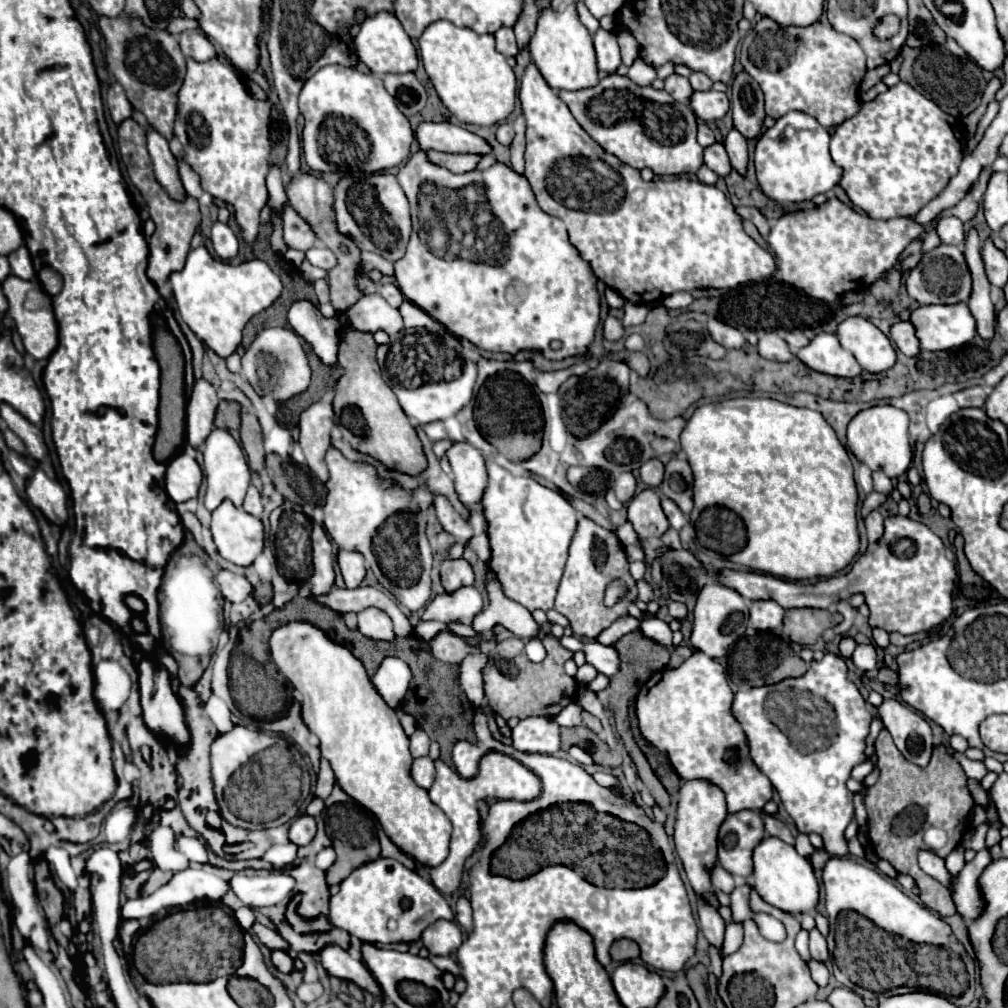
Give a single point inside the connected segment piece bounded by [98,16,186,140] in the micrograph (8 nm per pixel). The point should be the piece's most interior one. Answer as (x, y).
(149, 64)

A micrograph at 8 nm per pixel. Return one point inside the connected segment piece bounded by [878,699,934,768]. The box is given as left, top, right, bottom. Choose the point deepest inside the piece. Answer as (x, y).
(911, 733)

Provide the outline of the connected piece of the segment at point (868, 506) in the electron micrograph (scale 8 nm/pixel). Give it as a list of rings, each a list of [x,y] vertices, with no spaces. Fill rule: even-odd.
[[[872,492],[868,494],[868,498],[864,500],[864,508],[862,508],[862,514],[868,516],[872,510],[876,510],[880,504],[884,504],[888,500],[886,494],[880,494],[880,492]]]

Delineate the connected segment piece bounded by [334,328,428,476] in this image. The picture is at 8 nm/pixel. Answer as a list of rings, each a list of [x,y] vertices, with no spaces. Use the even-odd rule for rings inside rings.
[[[346,328],[346,332],[340,336],[340,352],[338,352],[338,364],[344,370],[336,384],[336,396],[334,396],[334,414],[336,414],[336,424],[340,428],[342,414],[346,410],[352,410],[354,418],[360,414],[364,418],[364,424],[368,432],[364,436],[356,436],[354,430],[346,436],[346,442],[362,452],[372,456],[374,460],[382,462],[390,470],[398,470],[402,474],[418,476],[426,470],[428,462],[422,450],[422,442],[416,434],[416,430],[410,426],[404,410],[398,404],[398,398],[394,392],[388,388],[388,384],[382,380],[382,374],[376,364],[376,348],[378,344],[374,342],[372,334],[364,332],[354,332]]]

